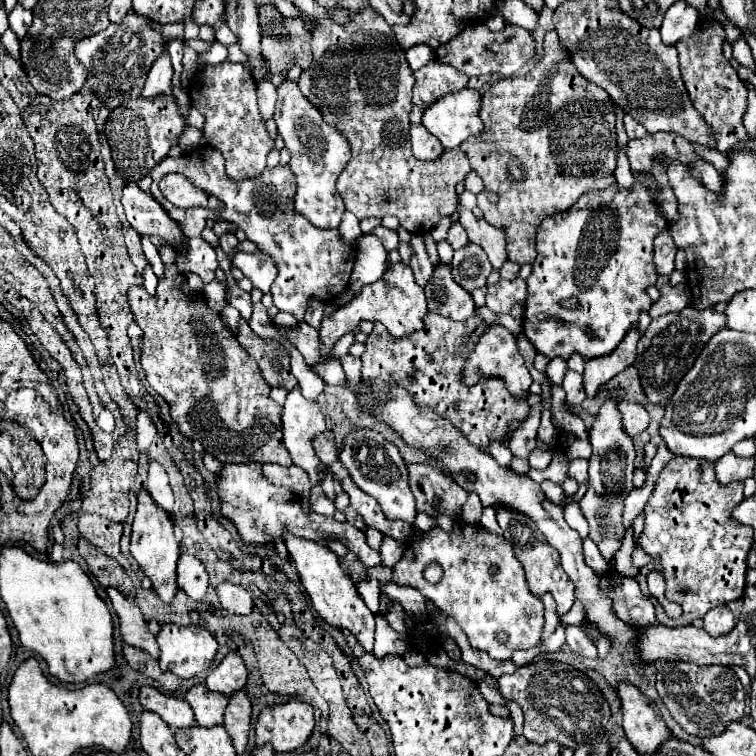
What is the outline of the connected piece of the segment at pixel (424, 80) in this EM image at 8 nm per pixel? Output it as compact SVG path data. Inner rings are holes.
M428 62L418 72L414 72L414 78L416 84L414 84L412 102L418 108L428 108L432 102L440 100L450 92L458 92L468 84L468 76L440 62Z

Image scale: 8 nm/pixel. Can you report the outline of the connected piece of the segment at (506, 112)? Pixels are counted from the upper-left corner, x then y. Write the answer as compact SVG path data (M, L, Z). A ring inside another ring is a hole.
M548 32L546 38L544 38L544 56L536 62L536 66L522 78L506 78L506 80L500 80L496 84L492 84L484 96L482 96L482 102L480 102L480 118L484 122L484 132L476 138L468 138L468 142L462 142L460 148L466 152L468 160L470 160L470 166L472 170L484 180L484 188L486 192L496 192L500 196L500 202L498 204L490 204L486 194L478 194L478 208L484 212L484 220L496 228L502 228L504 234L506 234L506 250L508 250L508 260L512 262L518 262L518 264L532 264L536 260L536 230L540 226L540 222L548 216L554 216L558 212L566 212L568 208L572 208L576 204L576 200L586 194L586 192L592 192L592 190L606 190L608 186L612 186L616 182L614 178L614 168L616 168L616 158L618 158L618 152L616 152L616 112L614 112L614 104L612 100L608 98L608 94L588 82L586 78L582 78L582 74L576 70L576 66L572 64L572 58L568 54L568 50L560 44L560 38L558 34Z

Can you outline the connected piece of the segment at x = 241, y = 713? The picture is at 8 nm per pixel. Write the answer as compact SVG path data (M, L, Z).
M242 690L240 694L232 694L224 716L224 728L228 730L238 754L244 754L246 750L250 734L250 718L252 718L252 704L248 696Z

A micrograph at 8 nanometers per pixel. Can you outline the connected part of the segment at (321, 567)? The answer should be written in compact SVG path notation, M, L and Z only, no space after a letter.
M288 538L286 546L290 552L290 558L294 560L294 564L298 568L300 582L306 588L306 594L312 602L312 608L318 612L318 616L338 630L352 632L356 636L356 640L364 646L364 650L372 652L372 648L374 648L374 614L368 610L368 606L360 598L352 578L338 564L336 554L326 546L304 540L304 538Z

